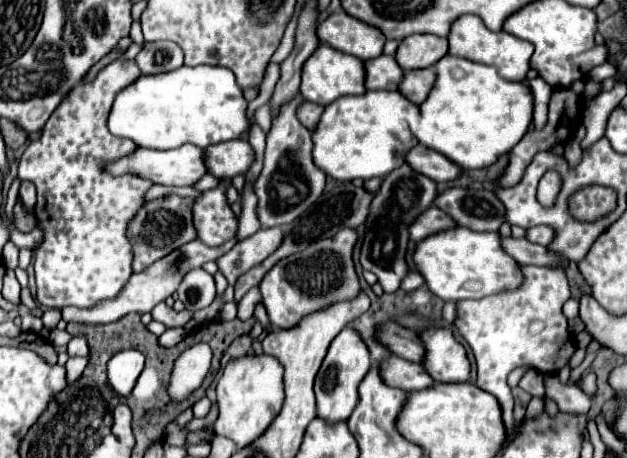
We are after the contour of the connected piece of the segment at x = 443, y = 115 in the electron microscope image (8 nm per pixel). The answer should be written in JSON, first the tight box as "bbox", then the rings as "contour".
{"bbox":[412,55,532,169],"contour":[[[444,55],[434,65],[436,71],[436,83],[432,91],[428,93],[428,99],[420,103],[420,117],[412,125],[412,135],[426,147],[442,153],[452,163],[456,163],[462,169],[480,169],[492,165],[500,155],[506,155],[528,131],[532,123],[532,93],[526,85],[500,79],[498,71],[492,65],[474,63],[462,57]]]}

